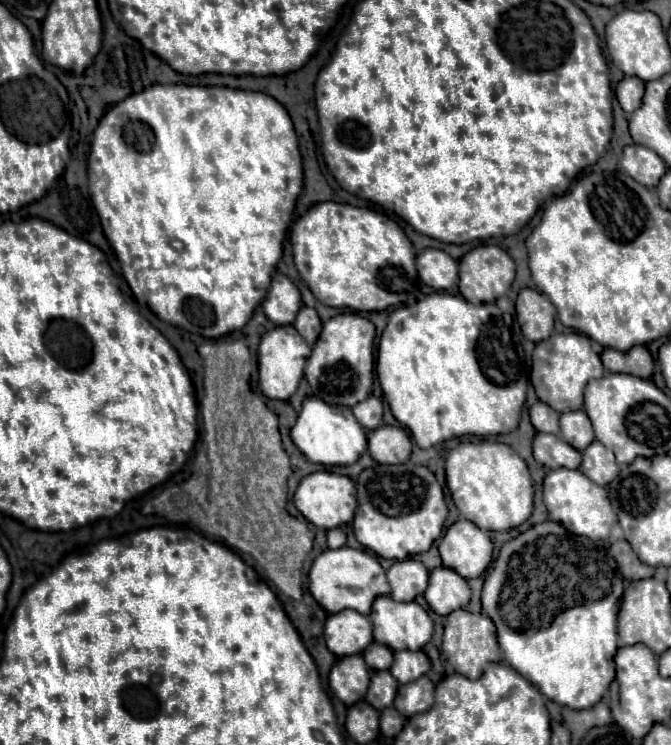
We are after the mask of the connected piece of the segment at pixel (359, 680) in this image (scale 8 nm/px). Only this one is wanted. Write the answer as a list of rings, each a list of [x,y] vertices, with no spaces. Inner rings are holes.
[[[348,655],[340,657],[330,675],[330,689],[332,693],[344,701],[346,705],[354,705],[364,699],[368,683],[370,683],[370,669],[364,663],[362,655]]]

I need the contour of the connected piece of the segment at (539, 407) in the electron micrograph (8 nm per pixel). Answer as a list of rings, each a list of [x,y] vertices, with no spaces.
[[[536,401],[530,407],[530,421],[536,431],[542,433],[558,433],[558,417],[560,413],[548,407],[544,401]]]

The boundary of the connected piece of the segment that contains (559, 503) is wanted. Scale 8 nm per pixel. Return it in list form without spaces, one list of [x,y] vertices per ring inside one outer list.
[[[554,469],[544,477],[544,505],[552,521],[562,523],[570,533],[584,535],[594,541],[608,539],[612,525],[618,521],[616,513],[610,505],[608,493],[604,487],[592,483],[582,471],[578,469]]]

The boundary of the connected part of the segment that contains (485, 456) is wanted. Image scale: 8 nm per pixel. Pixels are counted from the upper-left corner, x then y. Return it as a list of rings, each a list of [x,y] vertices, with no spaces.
[[[494,439],[462,441],[446,457],[446,483],[458,511],[480,529],[508,531],[532,515],[534,487],[524,459]]]

